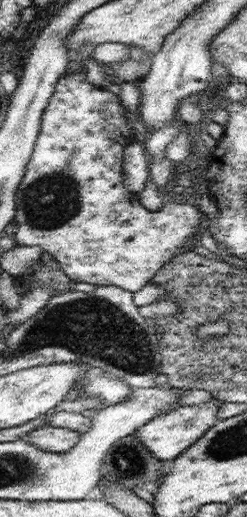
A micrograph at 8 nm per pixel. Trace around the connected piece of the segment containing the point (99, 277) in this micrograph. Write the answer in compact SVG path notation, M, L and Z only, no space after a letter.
M86 74L60 78L42 116L31 161L16 193L16 243L36 245L60 263L60 268L76 282L96 286L115 285L135 293L151 283L152 277L185 243L198 239L205 214L197 204L166 201L159 211L147 211L139 195L124 186L123 150L134 142L133 124L127 119L120 97L93 86Z

